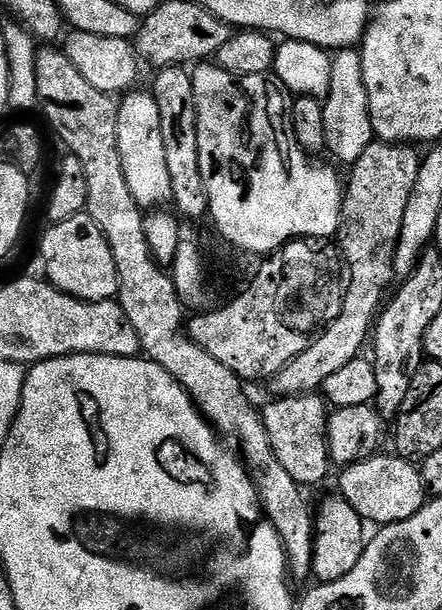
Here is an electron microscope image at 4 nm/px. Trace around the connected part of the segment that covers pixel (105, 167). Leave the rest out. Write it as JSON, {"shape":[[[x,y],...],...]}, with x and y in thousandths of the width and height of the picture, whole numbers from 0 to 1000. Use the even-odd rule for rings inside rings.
{"shape":[[[97,75],[88,79],[84,95],[84,141],[88,170],[97,177],[97,190],[115,202],[115,210],[143,228],[149,248],[176,259],[183,272],[192,272],[192,300],[201,305],[201,325],[197,326],[195,352],[219,364],[219,370],[238,384],[247,403],[256,410],[256,426],[265,430],[269,449],[269,484],[265,495],[283,508],[283,518],[314,549],[314,562],[330,589],[362,597],[405,631],[432,648],[432,657],[441,667],[459,677],[471,695],[480,697],[489,710],[507,716],[534,715],[541,720],[538,739],[545,752],[559,762],[568,785],[577,789],[577,798],[586,802],[586,816],[595,830],[602,851],[627,869],[636,882],[640,898],[649,905],[649,934],[661,946],[686,951],[706,943],[704,923],[708,921],[708,895],[713,893],[713,854],[708,833],[695,828],[686,815],[688,802],[627,757],[618,744],[618,731],[609,711],[600,705],[584,667],[568,664],[559,651],[554,626],[518,600],[491,593],[482,580],[455,574],[432,559],[419,543],[419,516],[414,518],[414,498],[407,480],[400,477],[398,461],[385,452],[380,441],[351,428],[337,410],[337,397],[328,390],[328,348],[314,339],[314,333],[301,325],[301,316],[283,298],[283,279],[274,279],[274,252],[265,246],[265,193],[269,174],[258,157],[240,157],[229,148],[217,148],[204,134],[192,134],[192,126],[165,102],[156,102],[149,84],[124,80],[124,75]]]}

